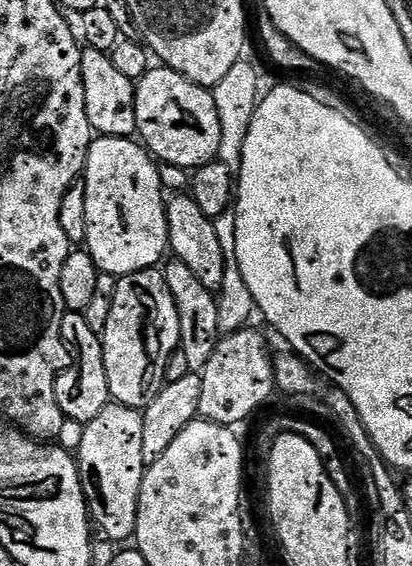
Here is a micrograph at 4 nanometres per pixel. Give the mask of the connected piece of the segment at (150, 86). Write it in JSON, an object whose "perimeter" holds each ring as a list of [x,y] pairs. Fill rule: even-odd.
{"perimeter":[[[163,64],[149,68],[135,83],[135,87],[138,138],[153,158],[165,167],[177,166],[187,172],[195,172],[201,166],[219,159],[222,123],[215,96],[209,87],[194,84],[186,80],[186,76]]]}

